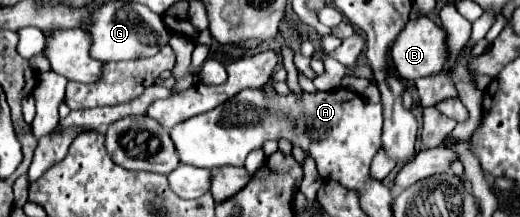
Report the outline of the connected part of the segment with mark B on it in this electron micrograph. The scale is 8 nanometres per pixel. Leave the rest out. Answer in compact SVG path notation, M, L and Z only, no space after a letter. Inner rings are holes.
M420 16L418 20L408 20L404 30L398 34L394 46L390 48L390 58L392 58L394 72L408 82L414 82L416 78L422 78L422 76L438 74L444 68L444 64L448 62L446 30L438 24L434 24L426 16Z

